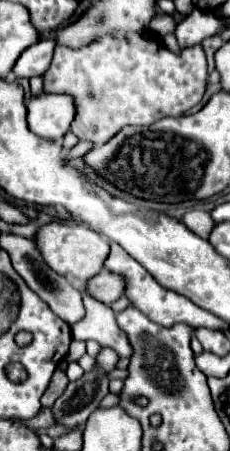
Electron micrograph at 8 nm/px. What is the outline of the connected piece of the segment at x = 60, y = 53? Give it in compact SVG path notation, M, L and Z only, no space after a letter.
M139 30L127 36L105 34L101 38L95 38L83 48L57 46L53 54L53 62L43 76L43 92L69 94L77 108L73 124L71 124L71 132L79 140L89 140L95 146L99 146L107 142L111 136L115 136L115 132L119 132L123 126L129 126L129 124L149 126L157 122L159 118L185 114L203 98L207 74L209 74L207 60L205 60L205 52L201 44L183 48L179 54L175 54L161 42L161 38L157 38L149 30Z

